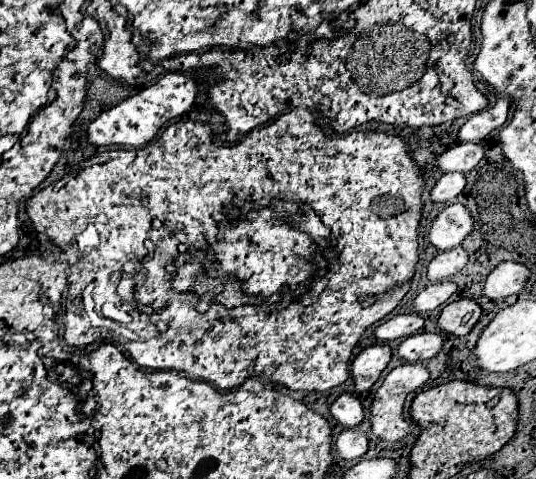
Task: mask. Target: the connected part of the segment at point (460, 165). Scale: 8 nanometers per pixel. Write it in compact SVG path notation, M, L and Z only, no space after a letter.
M473 142L457 144L455 148L439 156L437 166L443 172L469 172L479 164L483 156L485 156L485 150L481 144L473 144Z

